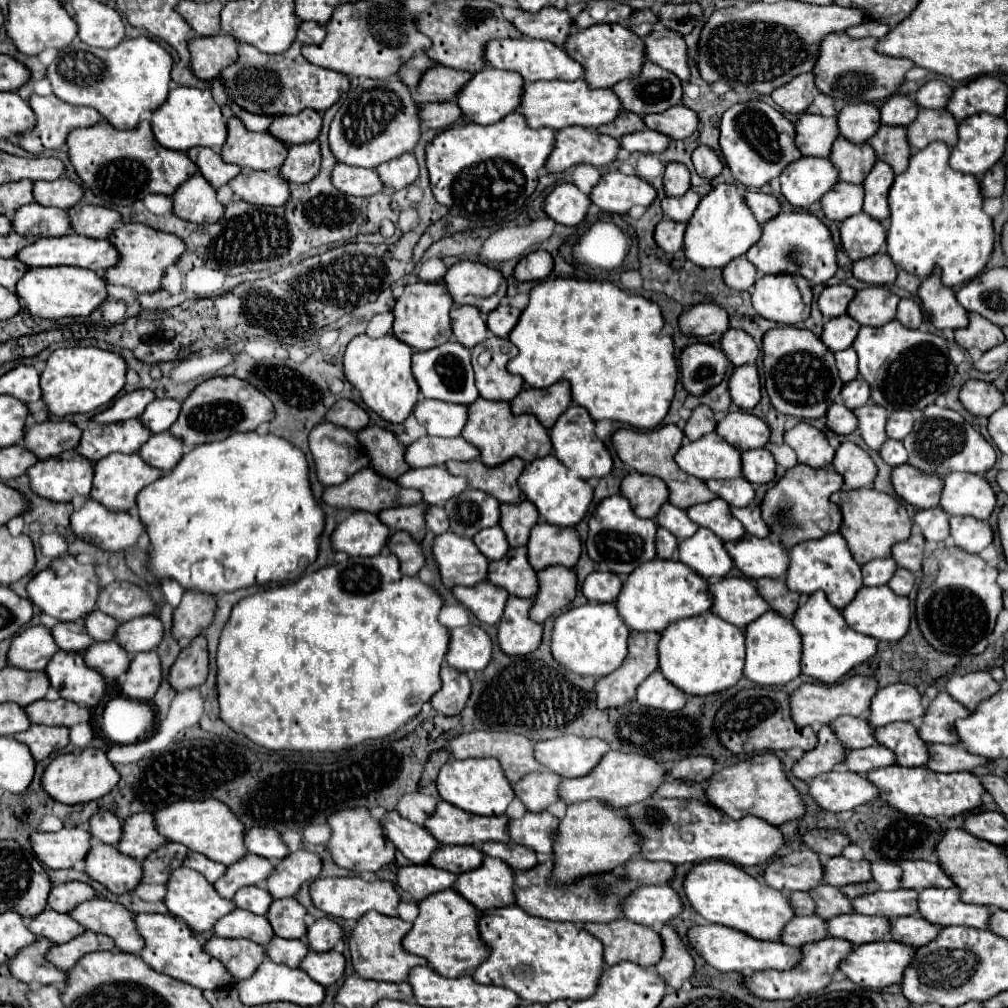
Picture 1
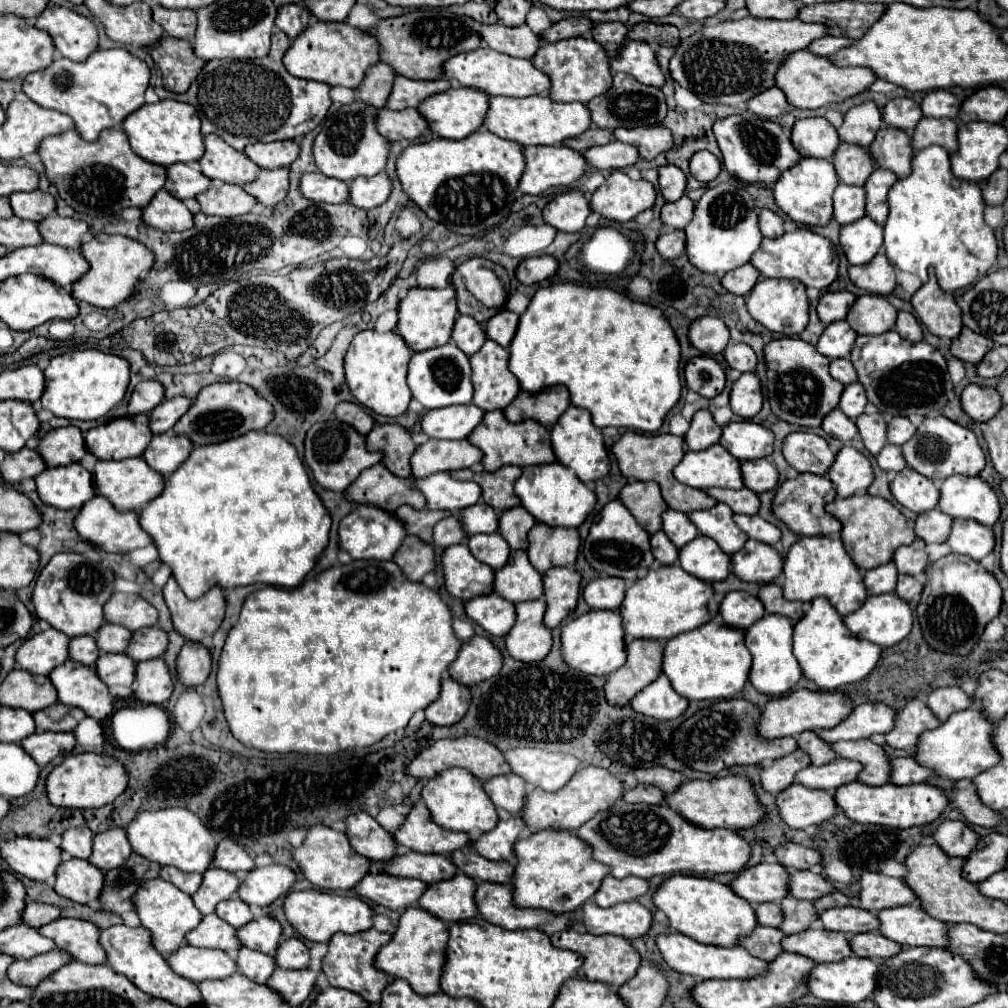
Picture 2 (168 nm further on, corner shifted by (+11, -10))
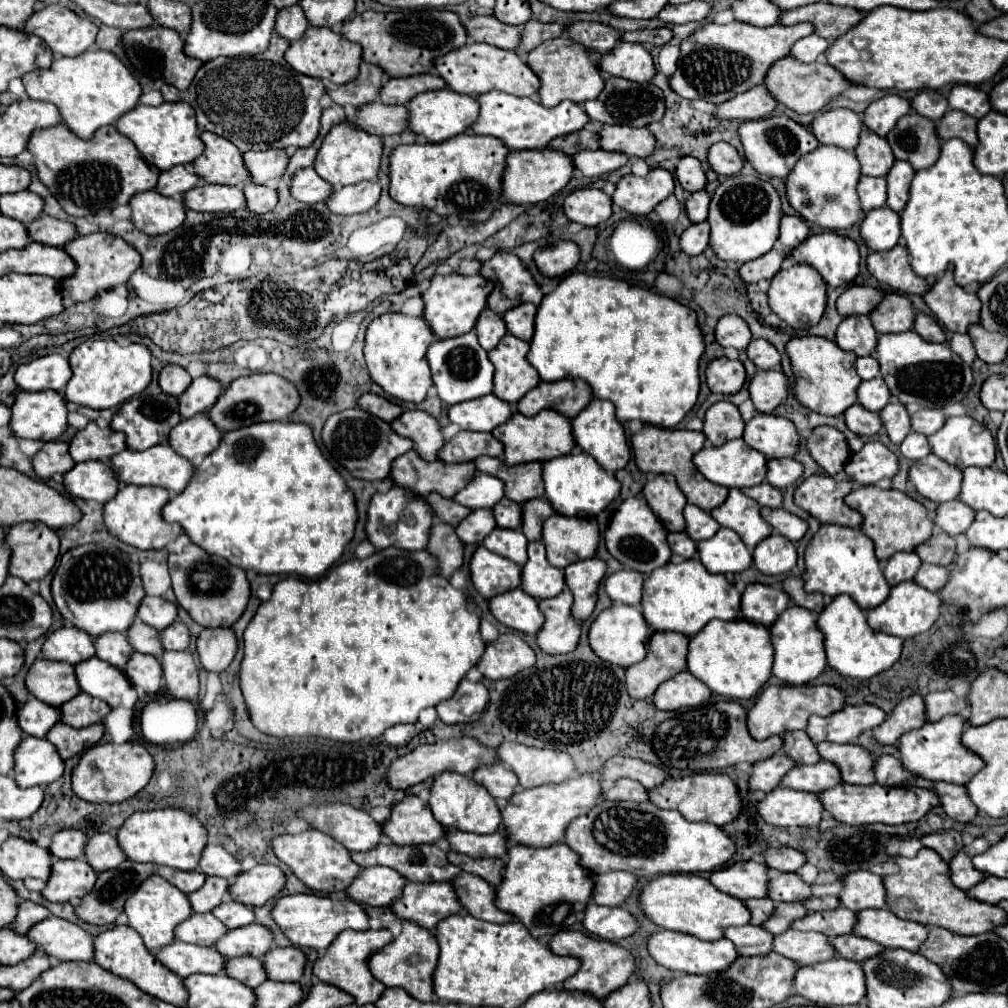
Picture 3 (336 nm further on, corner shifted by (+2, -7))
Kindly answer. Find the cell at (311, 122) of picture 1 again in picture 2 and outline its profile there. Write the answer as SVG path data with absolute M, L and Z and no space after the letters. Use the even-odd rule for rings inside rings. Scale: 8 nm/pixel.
M295 141L253 143L245 147L245 155L261 169L279 169L289 167L297 159L299 145Z

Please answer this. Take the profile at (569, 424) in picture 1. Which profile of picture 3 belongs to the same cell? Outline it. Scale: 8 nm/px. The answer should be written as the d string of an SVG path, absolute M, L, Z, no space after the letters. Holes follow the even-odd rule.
M592 400L592 404L588 404L588 408L584 408L584 412L580 412L580 416L576 416L572 420L572 434L574 434L574 440L580 446L580 450L590 454L598 462L598 466L608 472L616 472L616 470L624 468L626 462L630 460L630 448L624 438L624 428L612 412L614 412L612 402Z

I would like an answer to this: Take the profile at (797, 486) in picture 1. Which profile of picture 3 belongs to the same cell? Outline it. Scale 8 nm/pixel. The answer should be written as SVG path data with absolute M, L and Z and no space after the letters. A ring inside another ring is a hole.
M810 476L794 490L794 502L820 524L858 528L862 516L844 504L844 496L850 490L850 482L838 482L832 476Z

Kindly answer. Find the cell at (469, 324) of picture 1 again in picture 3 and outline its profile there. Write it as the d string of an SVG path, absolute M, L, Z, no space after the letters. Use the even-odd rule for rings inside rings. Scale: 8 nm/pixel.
M484 310L480 316L478 316L478 322L476 322L476 336L478 336L478 344L484 348L484 350L492 350L500 338L506 334L506 324L502 318L498 318L492 310Z

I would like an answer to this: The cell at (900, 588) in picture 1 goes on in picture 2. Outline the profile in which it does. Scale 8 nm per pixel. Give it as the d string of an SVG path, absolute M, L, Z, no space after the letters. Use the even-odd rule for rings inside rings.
M899 575L899 581L897 581L897 589L895 593L905 599L905 601L911 601L915 595L921 595L923 591L923 583L913 577L913 575Z

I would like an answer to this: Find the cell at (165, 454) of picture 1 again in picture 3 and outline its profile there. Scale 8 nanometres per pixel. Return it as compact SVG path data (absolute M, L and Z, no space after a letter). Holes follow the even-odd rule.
M192 416L182 420L176 428L172 428L168 436L168 444L172 450L186 460L196 460L214 452L220 444L222 432L208 420L208 416Z

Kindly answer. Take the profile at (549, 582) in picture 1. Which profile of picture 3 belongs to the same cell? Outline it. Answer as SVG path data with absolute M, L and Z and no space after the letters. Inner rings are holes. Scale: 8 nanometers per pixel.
M596 556L574 562L564 568L566 586L574 596L572 616L576 616L576 620L582 622L592 614L596 606L598 584L604 578L604 574L606 574L606 562L602 562Z

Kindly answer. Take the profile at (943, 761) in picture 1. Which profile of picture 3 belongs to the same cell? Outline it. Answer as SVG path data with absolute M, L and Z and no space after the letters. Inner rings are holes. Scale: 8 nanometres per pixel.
M880 756L876 760L874 770L876 782L882 786L900 786L914 778L910 772L904 772L904 768L900 768L900 760L894 756Z

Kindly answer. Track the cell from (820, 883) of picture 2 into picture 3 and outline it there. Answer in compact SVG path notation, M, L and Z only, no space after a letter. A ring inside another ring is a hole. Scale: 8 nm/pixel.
M772 872L768 896L774 902L804 902L812 896L812 884L804 882L796 872Z

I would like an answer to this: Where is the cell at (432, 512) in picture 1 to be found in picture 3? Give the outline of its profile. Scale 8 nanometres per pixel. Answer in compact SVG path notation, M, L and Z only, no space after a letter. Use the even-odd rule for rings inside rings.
M472 510L468 520L462 520L454 530L464 544L482 544L488 532L496 528L494 516L490 510Z

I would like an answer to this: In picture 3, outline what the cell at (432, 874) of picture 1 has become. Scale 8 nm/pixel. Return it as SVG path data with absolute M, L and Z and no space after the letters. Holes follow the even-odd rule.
M364 868L346 892L360 904L388 906L400 896L404 884L406 880L398 872L392 872L392 868Z

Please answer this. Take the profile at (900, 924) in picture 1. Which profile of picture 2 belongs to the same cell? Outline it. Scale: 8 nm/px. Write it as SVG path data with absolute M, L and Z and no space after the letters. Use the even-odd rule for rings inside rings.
M859 933L859 935L847 935L849 947L853 955L867 957L867 959L887 959L891 955L897 955L901 947L897 943L891 943L891 939L883 939L883 935L873 933Z

